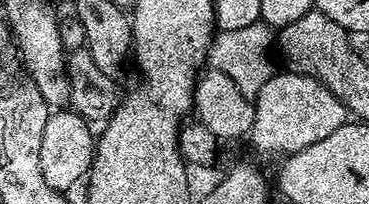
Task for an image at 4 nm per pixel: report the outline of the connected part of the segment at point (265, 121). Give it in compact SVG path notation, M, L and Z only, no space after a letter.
M290 71L272 72L269 83L253 99L255 122L249 134L252 141L263 153L290 155L321 143L325 135L333 135L337 127L348 124L347 108L335 98L317 79L303 77Z

